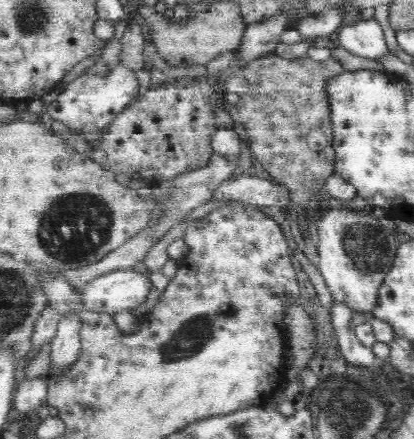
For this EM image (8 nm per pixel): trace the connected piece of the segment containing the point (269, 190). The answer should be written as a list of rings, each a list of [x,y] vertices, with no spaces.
[[[245,173],[236,179],[225,180],[209,196],[223,204],[241,200],[244,204],[257,205],[257,208],[277,206],[291,208],[291,197],[285,185],[275,181],[256,177],[254,174]]]

